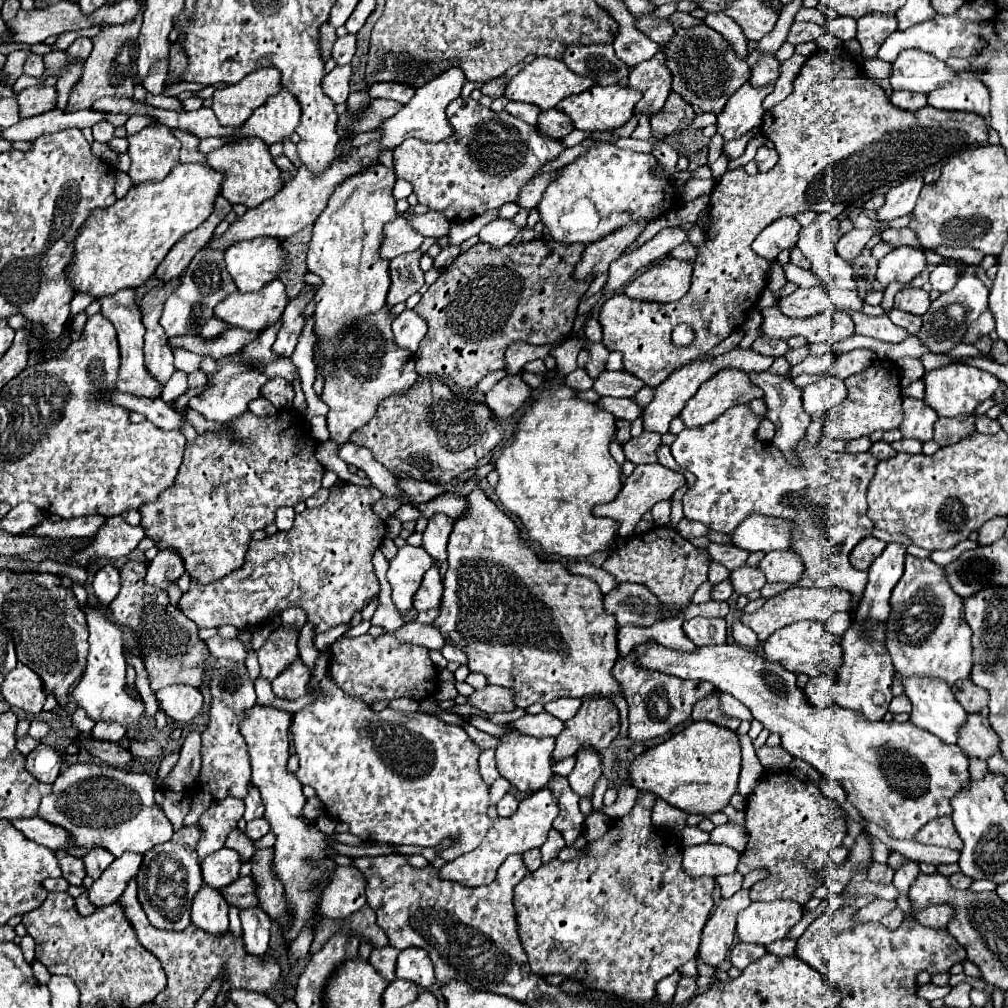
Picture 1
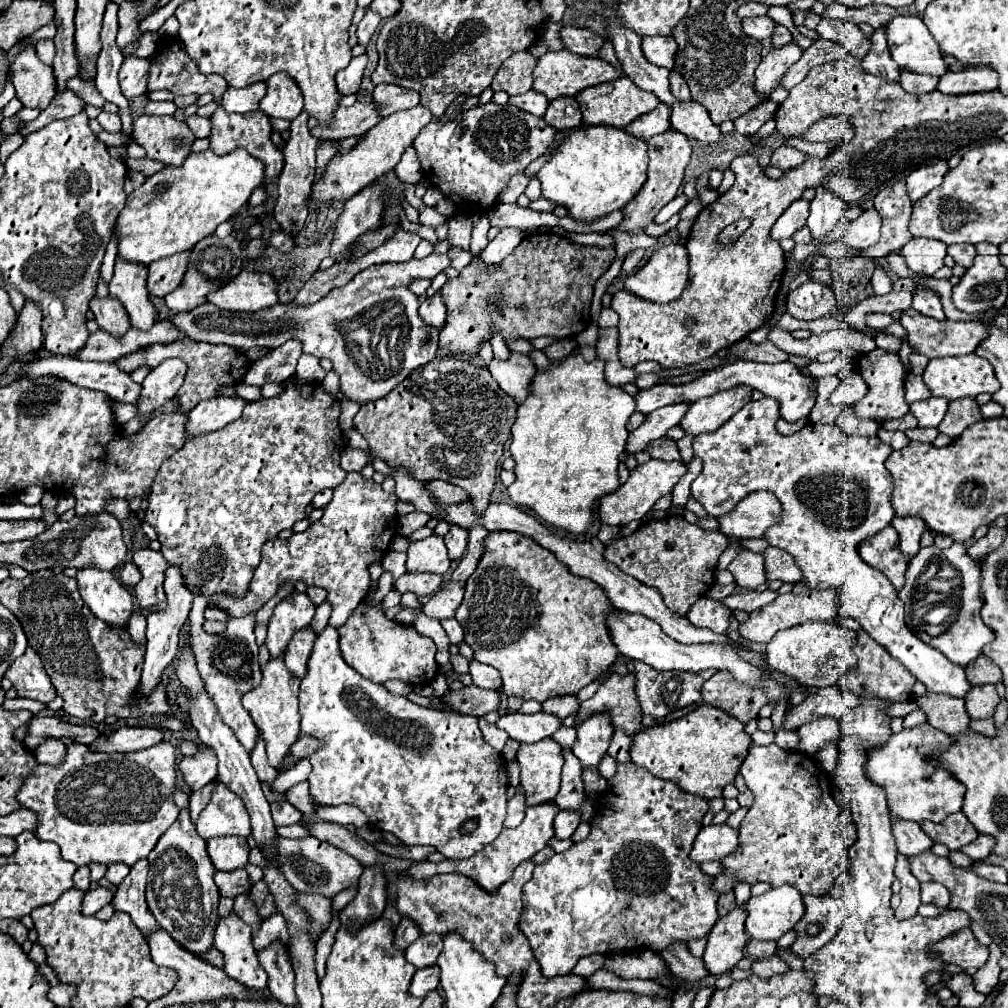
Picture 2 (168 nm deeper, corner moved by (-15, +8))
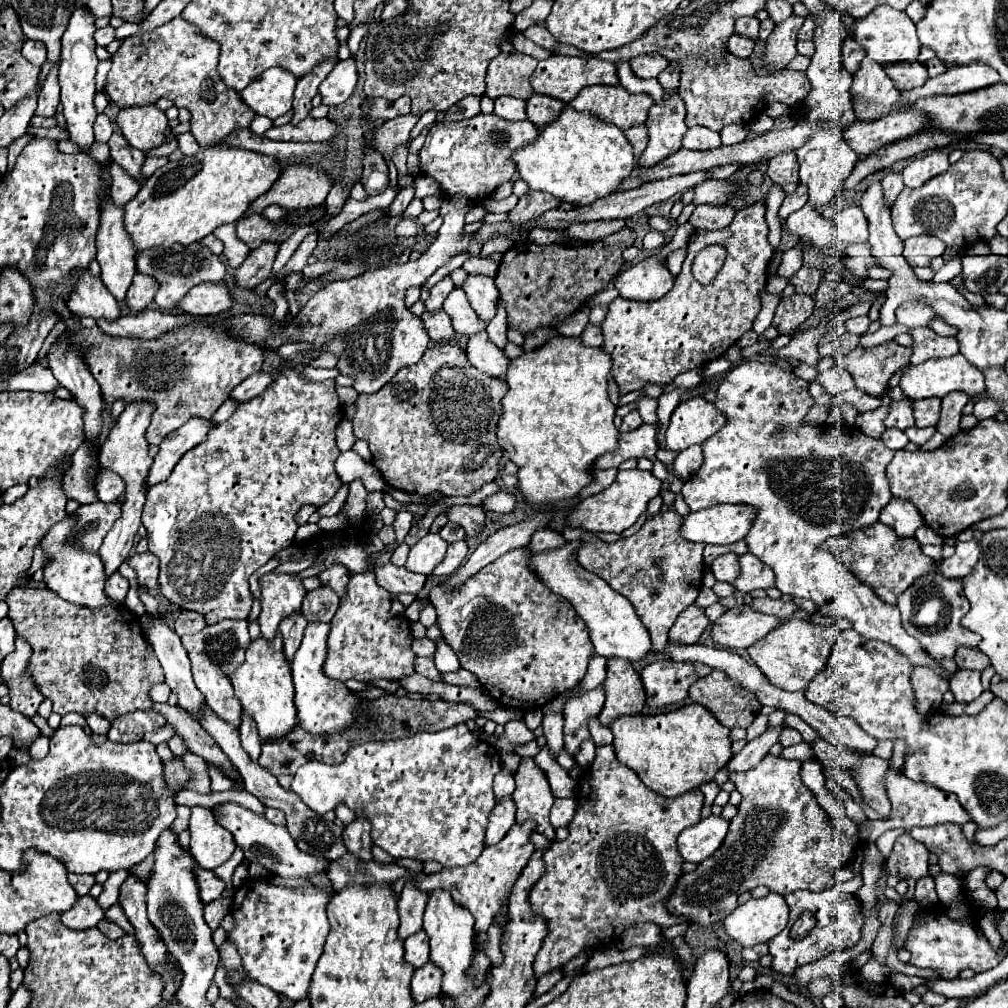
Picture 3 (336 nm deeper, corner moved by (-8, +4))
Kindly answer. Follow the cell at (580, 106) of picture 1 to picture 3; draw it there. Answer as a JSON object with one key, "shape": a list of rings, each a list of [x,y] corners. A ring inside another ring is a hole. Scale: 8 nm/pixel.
{"shape":[[[591,85],[569,105],[577,111],[589,111],[599,119],[617,125],[621,131],[627,131],[629,127],[645,123],[653,99],[647,93],[629,93],[621,85]]]}

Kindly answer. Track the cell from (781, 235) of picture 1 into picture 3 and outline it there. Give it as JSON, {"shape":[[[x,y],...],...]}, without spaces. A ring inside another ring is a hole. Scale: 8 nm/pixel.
{"shape":[[[799,183],[799,187],[783,199],[781,209],[779,209],[779,219],[785,221],[793,211],[801,209],[805,203],[807,203],[807,187],[803,183]]]}

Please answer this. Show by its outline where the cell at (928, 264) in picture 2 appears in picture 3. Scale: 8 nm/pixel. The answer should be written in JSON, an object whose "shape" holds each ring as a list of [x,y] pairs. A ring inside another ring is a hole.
{"shape":[[[921,235],[921,237],[911,237],[905,241],[903,257],[907,259],[909,265],[927,267],[931,259],[937,255],[943,255],[943,251],[945,251],[945,243],[941,239],[931,235]]]}

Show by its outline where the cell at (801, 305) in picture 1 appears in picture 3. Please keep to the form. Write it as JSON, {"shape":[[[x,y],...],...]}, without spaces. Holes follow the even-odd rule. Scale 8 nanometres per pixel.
{"shape":[[[793,295],[789,299],[781,299],[773,317],[773,325],[781,335],[791,335],[811,313],[813,299],[809,295]]]}

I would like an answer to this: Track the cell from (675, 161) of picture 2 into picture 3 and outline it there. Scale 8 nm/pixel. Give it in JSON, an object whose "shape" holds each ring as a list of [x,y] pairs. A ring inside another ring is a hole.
{"shape":[[[677,91],[663,93],[663,101],[655,103],[649,109],[645,127],[649,145],[639,159],[641,167],[651,167],[653,163],[681,149],[681,139],[687,127],[685,127],[685,103],[681,101]]]}

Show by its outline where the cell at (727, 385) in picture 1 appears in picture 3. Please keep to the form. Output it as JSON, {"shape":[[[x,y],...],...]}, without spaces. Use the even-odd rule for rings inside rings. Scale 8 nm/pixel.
{"shape":[[[703,397],[683,401],[671,415],[665,431],[665,449],[683,451],[689,445],[703,443],[725,425],[725,415]]]}

